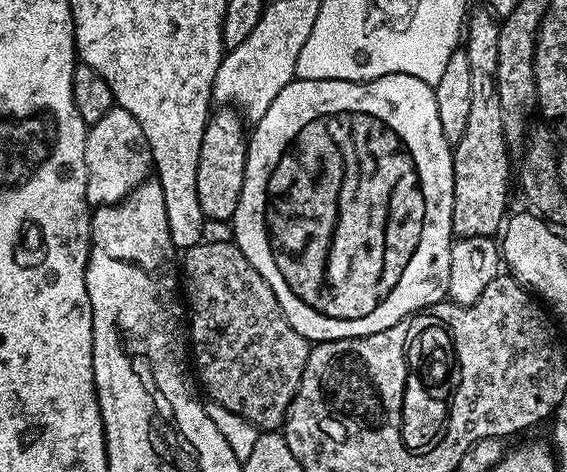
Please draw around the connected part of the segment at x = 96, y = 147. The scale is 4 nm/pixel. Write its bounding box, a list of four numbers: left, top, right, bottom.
[86,105,153,208]

